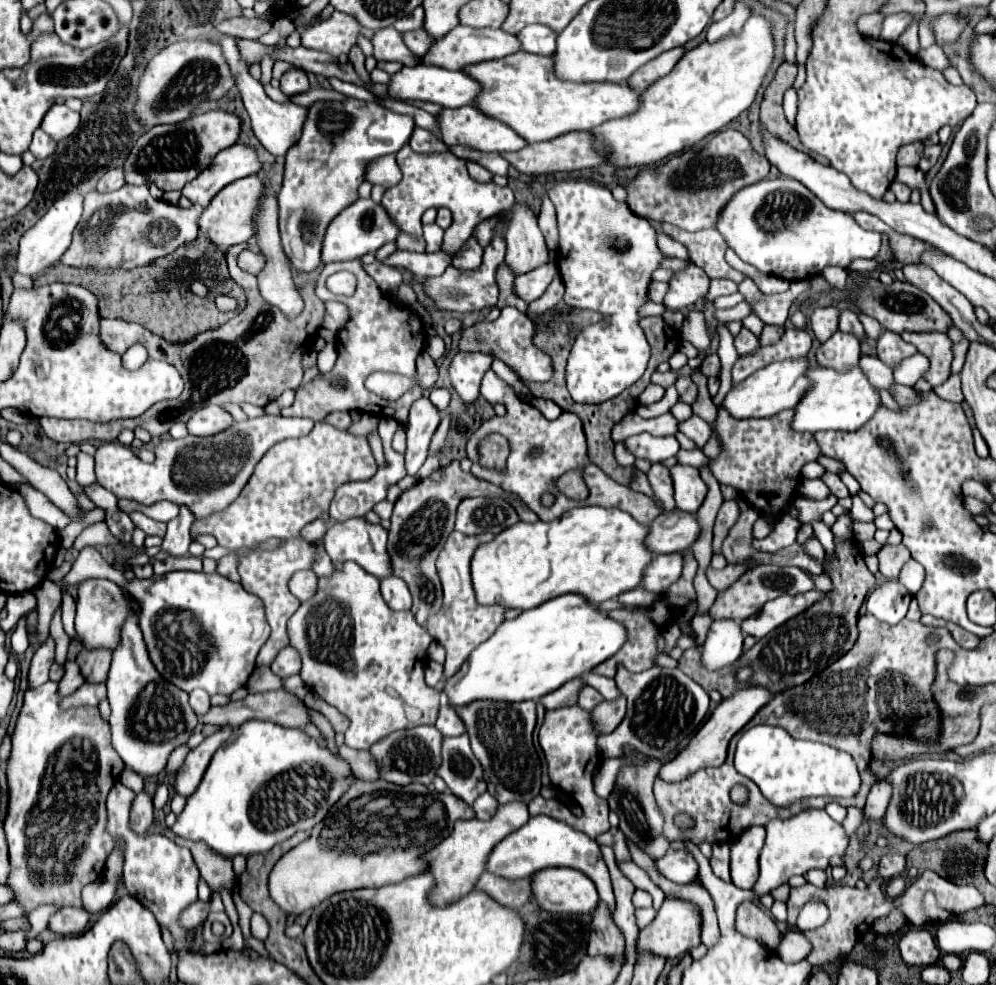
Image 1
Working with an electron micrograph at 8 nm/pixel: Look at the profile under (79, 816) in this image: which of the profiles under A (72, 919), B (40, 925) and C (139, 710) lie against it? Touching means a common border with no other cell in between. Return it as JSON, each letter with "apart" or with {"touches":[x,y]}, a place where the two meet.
{"A":{"touches":[72,907]},"B":{"touches":[44,904]},"C":{"touches":[113,746]}}

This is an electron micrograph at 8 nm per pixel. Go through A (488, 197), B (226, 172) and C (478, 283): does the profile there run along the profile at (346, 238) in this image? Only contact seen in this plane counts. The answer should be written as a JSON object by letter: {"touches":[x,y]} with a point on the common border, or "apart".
{"A":{"touches":[390,217]},"B":"apart","C":"apart"}

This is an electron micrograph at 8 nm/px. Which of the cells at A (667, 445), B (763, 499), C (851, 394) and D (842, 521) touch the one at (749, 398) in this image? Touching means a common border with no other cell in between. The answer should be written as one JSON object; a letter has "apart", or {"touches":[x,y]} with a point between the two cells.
{"A":"apart","B":{"touches":[752,418]},"C":{"touches":[807,388]},"D":"apart"}

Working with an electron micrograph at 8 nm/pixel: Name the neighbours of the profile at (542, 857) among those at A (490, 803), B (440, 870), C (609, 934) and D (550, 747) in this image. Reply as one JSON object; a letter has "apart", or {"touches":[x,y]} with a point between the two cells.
{"A":"apart","B":{"touches":[502,839]},"C":{"touches":[605,905]},"D":{"touches":[584,832]}}

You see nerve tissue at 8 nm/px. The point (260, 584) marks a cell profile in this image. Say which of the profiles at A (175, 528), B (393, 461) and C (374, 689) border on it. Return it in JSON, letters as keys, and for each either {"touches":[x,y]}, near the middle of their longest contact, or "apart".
{"A":{"touches":[190,529]},"B":{"touches":[350,481]},"C":{"touches":[287,622]}}

